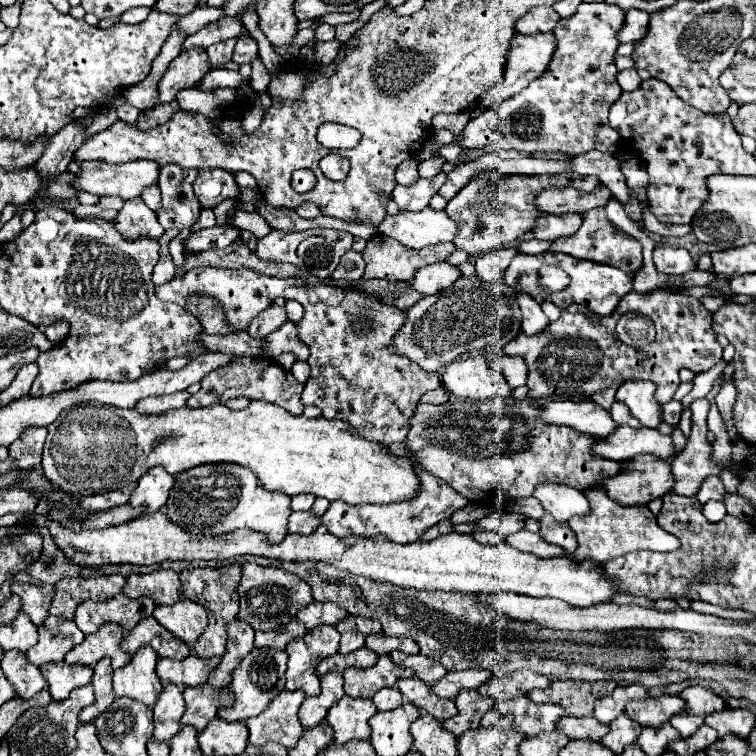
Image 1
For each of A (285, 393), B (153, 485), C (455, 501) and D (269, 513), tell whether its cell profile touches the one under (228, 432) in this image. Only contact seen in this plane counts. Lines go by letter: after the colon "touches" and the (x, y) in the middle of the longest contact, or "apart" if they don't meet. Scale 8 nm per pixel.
A: touches (277, 405)
B: touches (152, 467)
C: touches (386, 503)
D: touches (243, 466)

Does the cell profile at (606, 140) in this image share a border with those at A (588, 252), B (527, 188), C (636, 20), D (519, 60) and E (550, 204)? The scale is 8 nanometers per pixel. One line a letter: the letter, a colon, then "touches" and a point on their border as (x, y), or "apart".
A: apart
B: apart
C: touches (621, 27)
D: touches (533, 79)
E: apart

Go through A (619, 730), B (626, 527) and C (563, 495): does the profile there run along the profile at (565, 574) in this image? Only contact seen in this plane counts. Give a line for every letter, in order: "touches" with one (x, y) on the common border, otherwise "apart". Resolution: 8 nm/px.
A: apart
B: touches (586, 559)
C: apart

